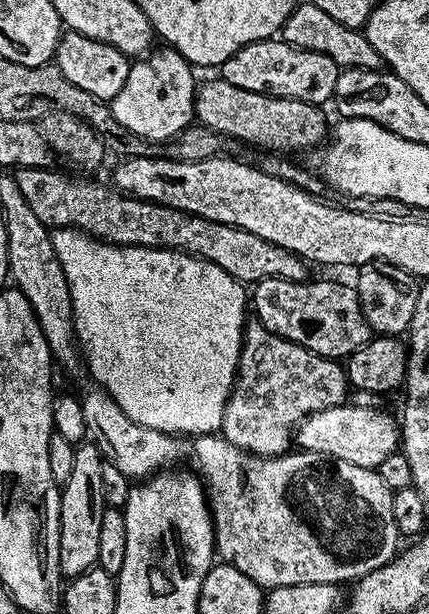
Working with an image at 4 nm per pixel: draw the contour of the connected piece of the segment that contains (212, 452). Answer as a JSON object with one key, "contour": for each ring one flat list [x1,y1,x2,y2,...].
{"contour":[[84,378,84,381,80,384,80,389,78,389,78,395,82,406,82,414,86,414,86,422,88,423,87,439,99,446,105,457,114,466,118,466,118,470,122,470,122,474,126,474,129,481,140,482,149,476,155,476,158,472,171,469,173,466,179,465,176,464,179,460,186,459,192,452,193,466,191,465,191,467,194,469,195,475,203,480,204,490,208,493,208,508,212,511,212,529,216,535,215,555,223,563,237,567,243,574,246,574,247,578,259,584,262,589,271,590,282,586,298,586,299,584,335,584,344,586,344,583,347,585,349,582,355,582,361,576,378,570,383,564,391,562,392,557,397,555,398,547,396,548,396,543,401,543,402,537,398,526,394,522,394,493,390,486,386,486,386,482,382,482,377,469,367,468,366,466,354,466,354,462,342,462,333,456,318,454,317,452,305,452,303,450,289,450,283,456,254,456,251,452,244,452,238,446,234,446,220,434,205,434,191,440,188,438,177,438,170,432,150,430,146,426,138,426,138,422,126,418,126,414,122,414,122,410,118,405,108,397,107,390,101,388,91,378]]}

